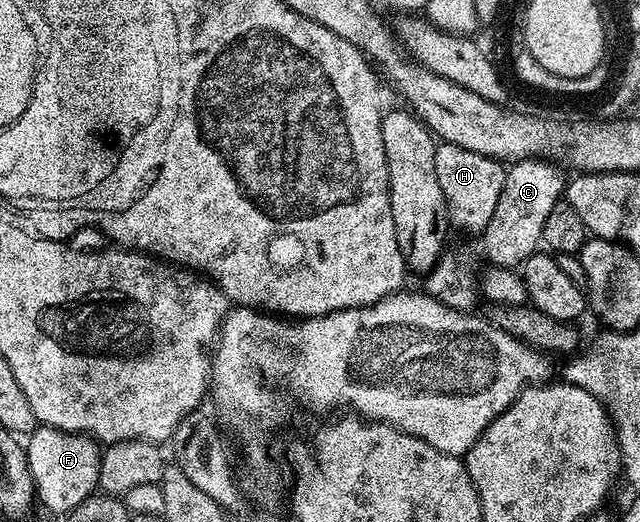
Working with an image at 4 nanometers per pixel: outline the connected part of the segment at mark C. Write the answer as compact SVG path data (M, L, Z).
M544 159L517 161L505 172L502 196L498 198L498 208L494 219L484 228L482 240L488 252L488 261L505 267L519 266L526 258L537 252L541 244L546 215L554 211L556 202L561 200L566 189L566 177Z

